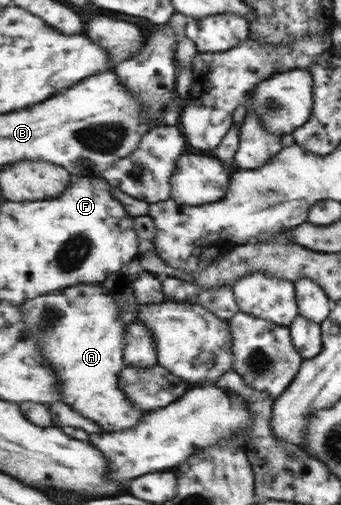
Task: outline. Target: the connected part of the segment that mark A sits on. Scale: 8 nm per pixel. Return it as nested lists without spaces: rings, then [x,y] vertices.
[[[97,284],[75,285],[21,305],[25,325],[33,337],[40,338],[40,351],[56,369],[63,402],[109,433],[136,427],[146,414],[129,401],[119,384],[120,372],[127,366],[124,348],[128,342],[128,326],[120,308],[115,296]]]

